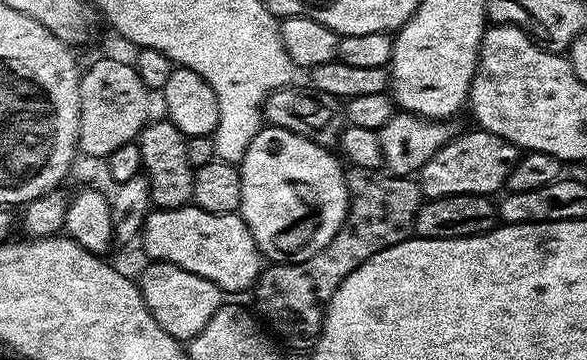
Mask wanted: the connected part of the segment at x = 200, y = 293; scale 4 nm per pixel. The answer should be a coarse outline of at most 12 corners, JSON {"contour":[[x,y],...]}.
{"contour":[[171,261],[137,277],[147,310],[190,343],[225,304],[222,289]]}

